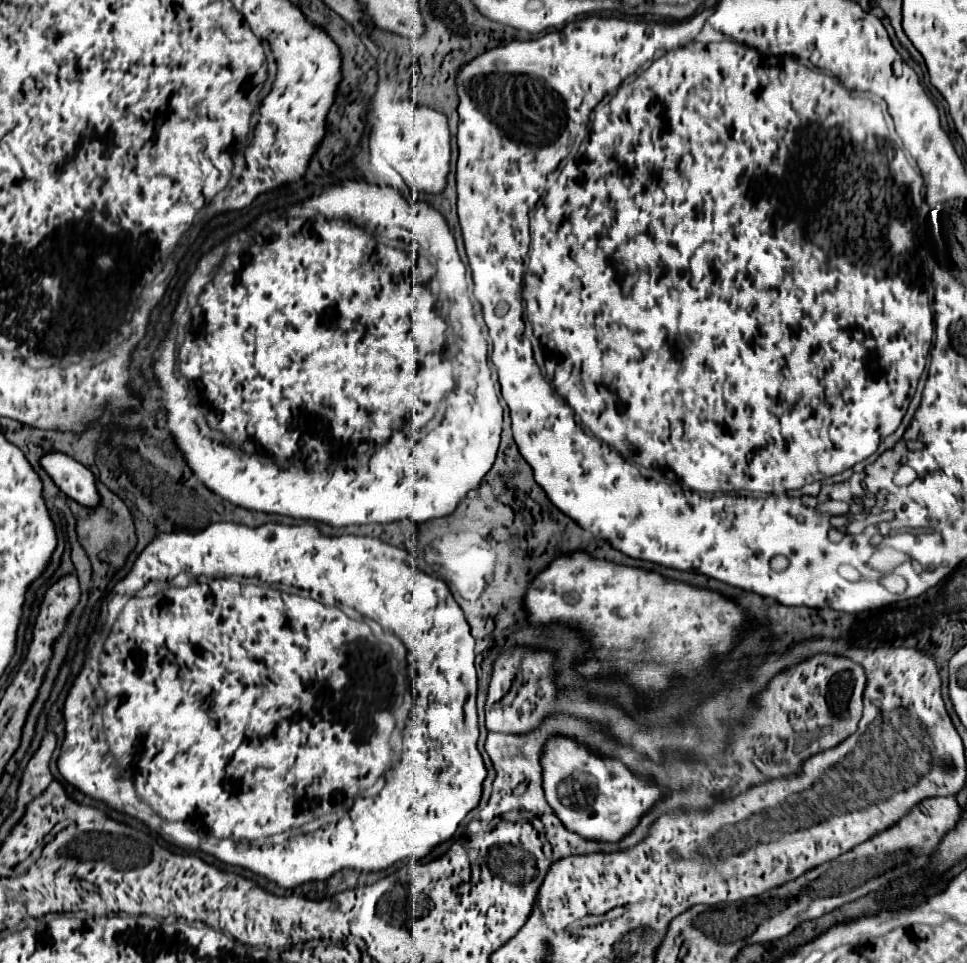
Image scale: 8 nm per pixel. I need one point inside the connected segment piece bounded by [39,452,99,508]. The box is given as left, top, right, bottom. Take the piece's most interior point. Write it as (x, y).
(74, 479)

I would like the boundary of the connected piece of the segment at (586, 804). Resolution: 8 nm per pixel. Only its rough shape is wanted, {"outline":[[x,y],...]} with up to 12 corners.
{"outline":[[555,734],[543,792],[563,826],[619,842],[669,788]]}

